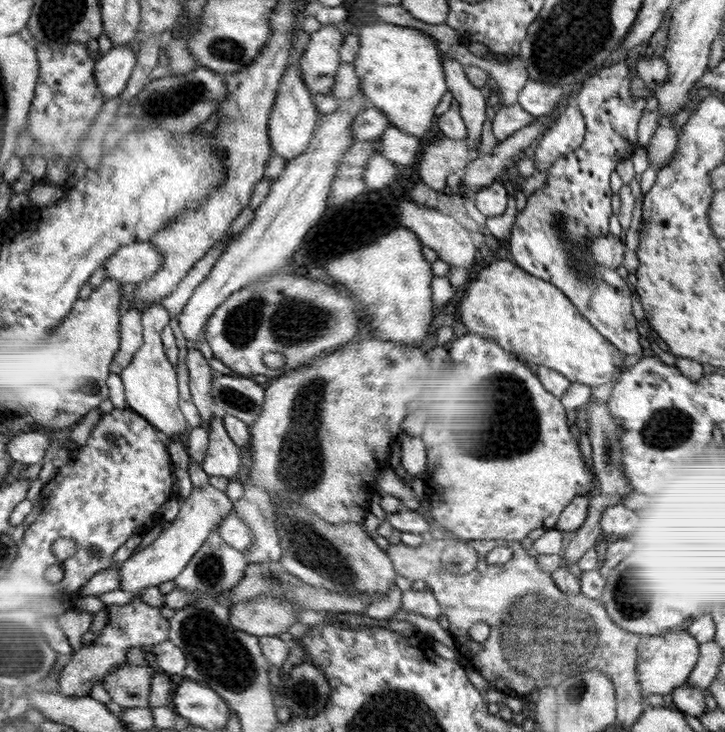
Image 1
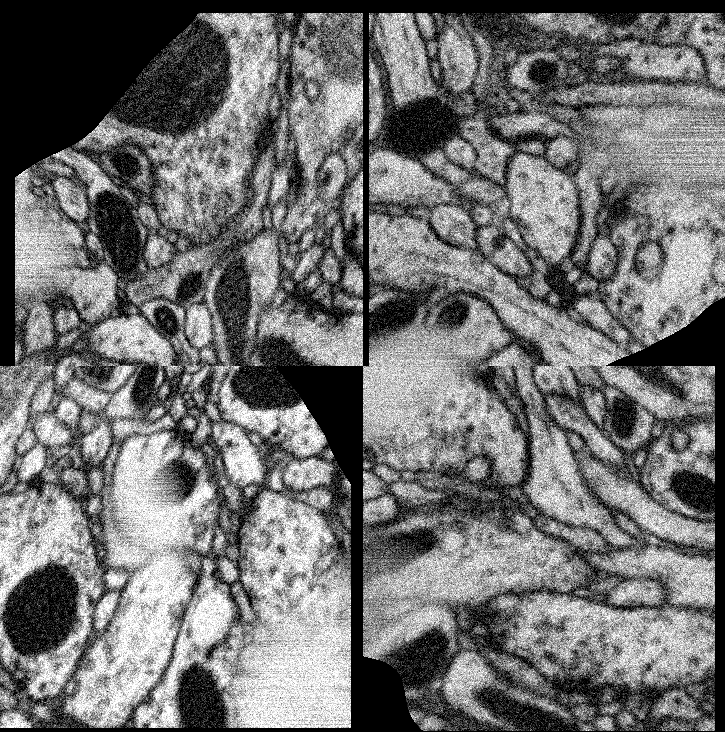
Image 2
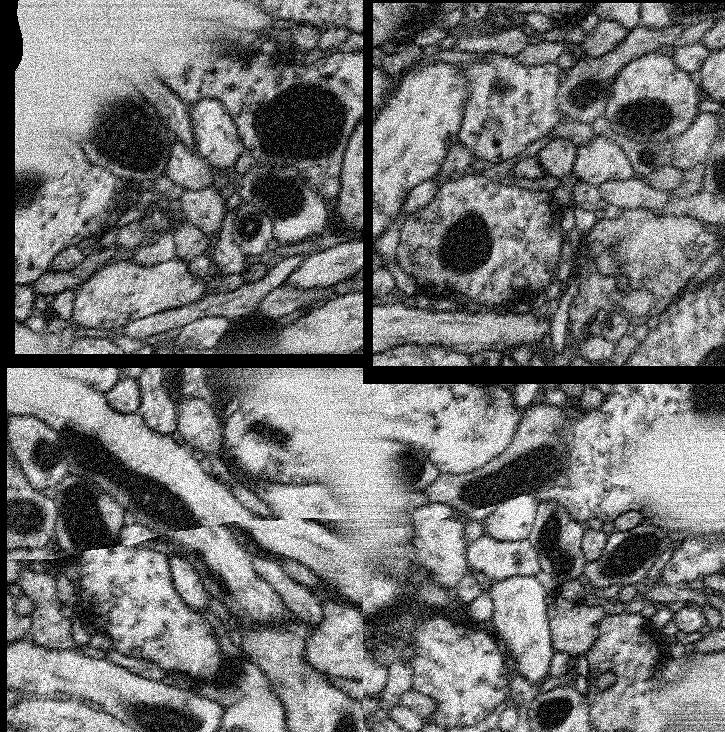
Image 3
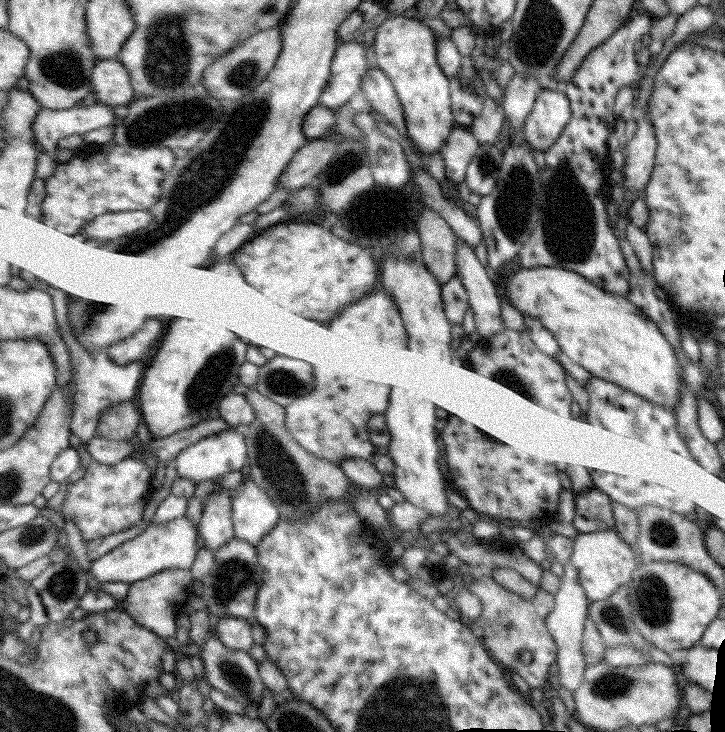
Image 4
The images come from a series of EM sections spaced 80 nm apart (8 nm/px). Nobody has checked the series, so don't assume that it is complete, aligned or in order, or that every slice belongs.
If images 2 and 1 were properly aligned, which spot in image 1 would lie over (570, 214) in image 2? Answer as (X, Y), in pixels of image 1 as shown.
(422, 62)

